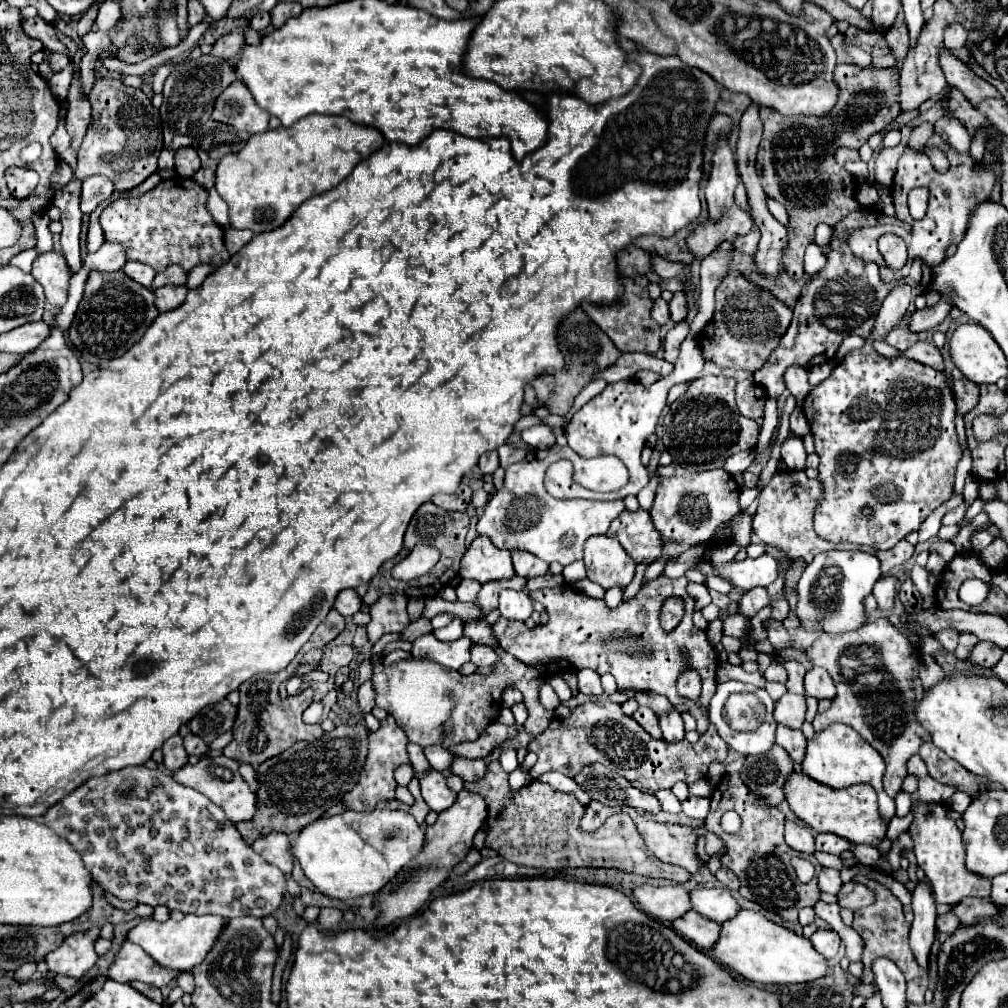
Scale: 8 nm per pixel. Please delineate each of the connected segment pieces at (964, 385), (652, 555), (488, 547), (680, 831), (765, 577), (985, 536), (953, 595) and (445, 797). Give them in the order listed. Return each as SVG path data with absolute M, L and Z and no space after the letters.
M954 380L954 394L956 394L956 410L960 416L970 412L980 400L978 386L970 380Z
M624 510L608 528L608 536L614 536L634 562L654 562L662 552L662 538L652 524L646 510Z
M478 534L460 562L460 576L478 580L480 584L490 580L512 578L514 568L512 568L510 552L494 546L488 536Z
M624 806L622 810L634 820L648 850L654 852L662 862L682 866L690 874L698 872L700 862L696 860L694 846L696 846L696 838L704 836L708 832L704 825L700 830L690 830L690 828L678 826L678 824L654 822L652 818L646 818L628 806Z
M770 554L760 558L746 558L742 562L730 560L724 564L712 564L712 568L720 580L730 582L742 592L748 592L756 586L768 586L776 580L778 574L778 564Z
M974 532L970 536L970 545L973 550L982 551L992 540L994 540L994 536L990 536L988 532Z
M960 552L952 562L946 564L944 574L936 588L936 602L940 610L954 610L966 606L958 598L958 590L966 578L980 578L984 582L992 582L992 568L982 562L982 558L974 552Z
M428 770L420 778L422 798L434 812L442 812L456 802L456 792L452 792L446 784L446 776L436 770Z

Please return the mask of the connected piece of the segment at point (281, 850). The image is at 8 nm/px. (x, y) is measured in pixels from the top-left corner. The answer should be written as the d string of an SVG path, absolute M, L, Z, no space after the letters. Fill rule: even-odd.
M270 832L258 838L252 848L262 854L262 858L274 866L278 866L286 876L292 872L292 856L290 856L290 838L282 832Z

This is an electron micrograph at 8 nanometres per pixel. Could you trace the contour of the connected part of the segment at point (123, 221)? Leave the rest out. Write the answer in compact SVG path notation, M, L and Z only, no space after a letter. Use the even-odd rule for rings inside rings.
M174 176L162 180L156 188L142 196L120 196L110 202L100 214L100 226L106 242L124 244L126 260L150 264L156 272L166 270L172 264L190 272L194 266L210 264L214 268L228 262L230 254L224 246L224 230L212 220L206 206L206 190L192 178Z

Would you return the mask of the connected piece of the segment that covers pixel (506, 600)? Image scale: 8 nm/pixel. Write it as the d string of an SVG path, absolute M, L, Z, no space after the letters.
M502 590L498 610L508 620L526 620L534 612L530 596L526 592L516 590Z

